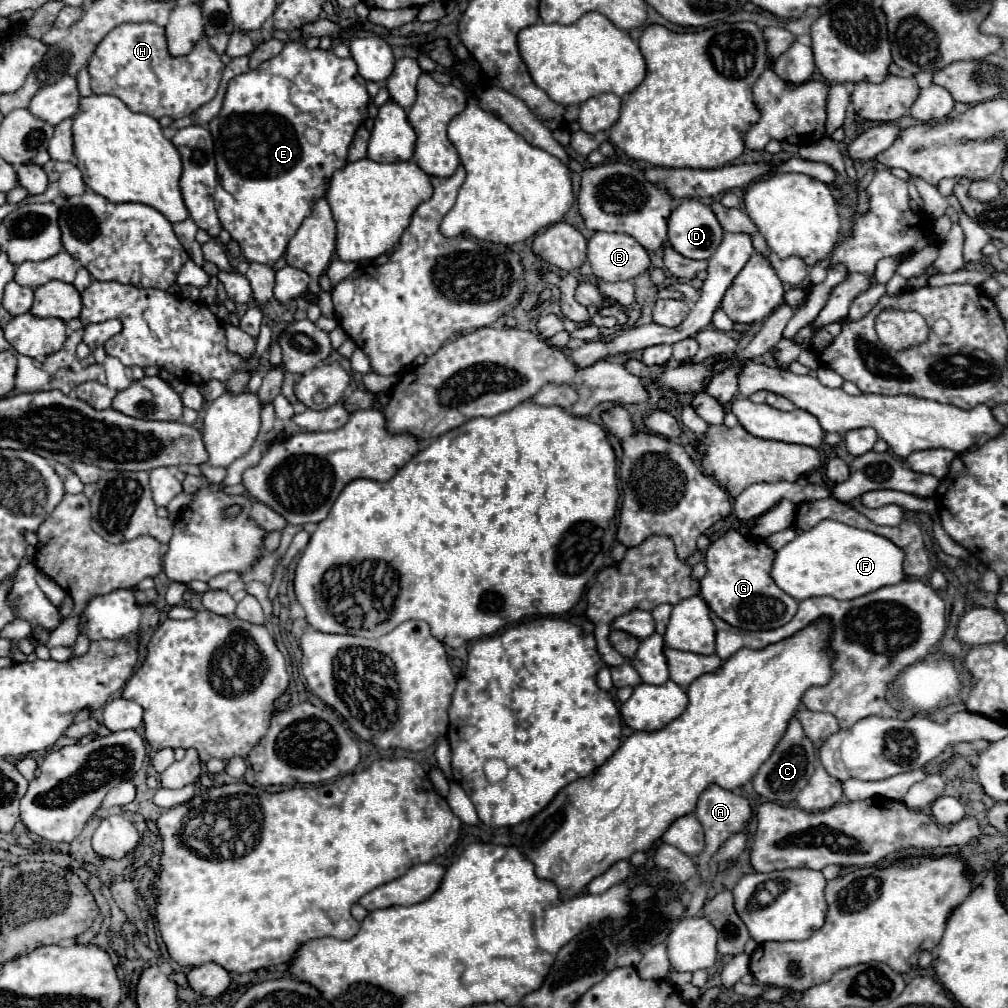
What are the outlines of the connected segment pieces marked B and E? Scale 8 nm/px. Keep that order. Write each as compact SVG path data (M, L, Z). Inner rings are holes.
M596 232L588 240L588 262L604 282L632 280L650 270L650 258L632 236Z
M288 42L278 56L266 60L266 64L262 64L260 68L244 72L242 76L236 76L234 80L230 80L222 110L220 110L218 118L214 118L210 122L210 134L214 138L214 156L216 156L216 166L218 166L218 184L220 184L220 190L216 192L214 202L216 202L216 212L218 212L222 226L230 232L230 236L236 242L240 242L240 248L242 248L242 254L246 256L246 260L268 264L268 266L274 266L280 260L280 256L286 252L288 242L300 228L302 220L306 216L310 216L310 208L314 206L314 200L326 198L332 174L336 170L342 170L348 164L350 144L352 144L358 128L362 126L362 122L368 118L368 100L370 100L370 96L366 92L366 80L360 76L358 66L352 58L338 58L332 50L320 50L320 48L308 50L300 42Z

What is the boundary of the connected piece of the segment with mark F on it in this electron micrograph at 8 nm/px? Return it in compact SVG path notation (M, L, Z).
M822 520L818 526L800 532L792 542L780 548L780 554L774 558L772 578L786 594L800 602L814 596L852 600L882 586L900 584L906 578L902 572L904 558L902 548L884 536L836 520Z

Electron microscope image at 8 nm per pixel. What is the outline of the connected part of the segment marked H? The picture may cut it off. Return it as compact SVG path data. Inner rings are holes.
M120 24L110 30L88 62L94 94L116 94L132 112L144 112L154 118L170 116L172 120L184 118L210 102L222 80L224 64L202 38L186 56L172 58L166 50L164 28L142 24Z

